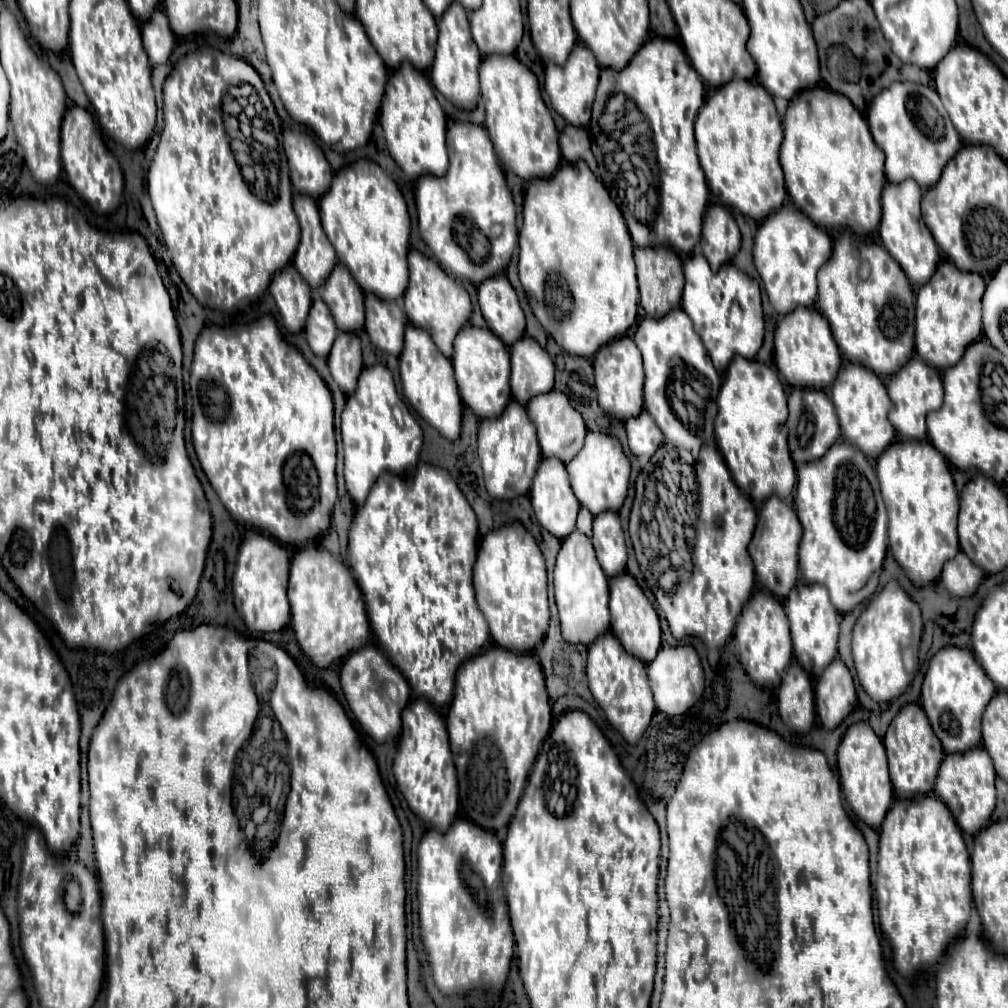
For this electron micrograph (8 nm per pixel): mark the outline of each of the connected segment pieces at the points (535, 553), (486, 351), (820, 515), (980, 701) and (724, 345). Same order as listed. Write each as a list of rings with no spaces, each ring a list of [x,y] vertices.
[[[519,522],[493,530],[483,538],[473,584],[477,604],[497,646],[513,652],[531,652],[545,638],[549,626],[545,560],[533,536]]]
[[[467,324],[455,338],[455,358],[451,362],[463,404],[467,404],[479,418],[497,418],[499,414],[503,414],[505,406],[511,402],[511,362],[507,346],[503,346],[503,342],[499,342],[499,338],[491,334],[491,330]]]
[[[835,442],[823,462],[797,466],[797,478],[793,506],[803,526],[801,576],[805,584],[825,586],[837,612],[849,612],[875,592],[887,550],[887,510],[883,510],[883,498],[879,498],[873,466],[853,446]]]
[[[945,646],[931,658],[921,686],[921,708],[945,752],[959,754],[981,744],[981,716],[993,694],[995,686],[991,678],[983,674],[983,668],[969,650]]]
[[[703,254],[687,258],[683,262],[683,270],[685,270],[685,290],[681,296],[681,308],[693,320],[695,330],[699,332],[717,372],[725,372],[733,356],[753,360],[763,344],[765,334],[759,284],[733,264],[727,264],[723,266],[723,270],[713,272],[707,266]]]

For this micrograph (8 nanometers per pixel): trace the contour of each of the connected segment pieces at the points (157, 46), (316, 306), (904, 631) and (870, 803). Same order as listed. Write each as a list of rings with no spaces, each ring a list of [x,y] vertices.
[[[155,10],[155,18],[151,18],[147,26],[141,26],[141,34],[143,34],[143,46],[149,56],[149,62],[153,66],[165,64],[175,46],[175,36],[171,34],[167,16],[161,10]]]
[[[315,298],[311,306],[311,314],[305,326],[305,336],[313,354],[327,358],[337,336],[337,326],[335,320],[331,318],[331,312],[327,310],[327,304],[321,298]]]
[[[891,580],[873,598],[867,610],[861,612],[853,628],[851,652],[859,684],[869,694],[869,698],[873,698],[875,702],[889,702],[905,692],[905,688],[913,680],[913,674],[905,670],[905,650],[917,656],[921,628],[923,624],[919,606],[905,594],[905,590],[895,580]]]
[[[865,722],[849,726],[845,732],[839,752],[837,752],[837,766],[839,766],[839,778],[841,778],[841,790],[843,796],[853,810],[853,814],[877,830],[893,802],[893,790],[891,790],[891,780],[887,772],[887,756],[883,750],[883,742],[877,738],[873,728]]]

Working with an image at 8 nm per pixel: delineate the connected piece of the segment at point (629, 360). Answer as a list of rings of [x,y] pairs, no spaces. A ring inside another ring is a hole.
[[[627,336],[617,338],[615,342],[609,342],[599,350],[593,358],[593,368],[595,368],[595,390],[597,390],[597,400],[603,412],[613,414],[619,420],[627,420],[633,416],[639,416],[643,410],[643,362],[639,348],[635,342]]]

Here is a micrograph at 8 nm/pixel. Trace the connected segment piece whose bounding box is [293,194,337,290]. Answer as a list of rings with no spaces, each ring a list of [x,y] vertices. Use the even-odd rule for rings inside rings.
[[[297,194],[293,198],[293,210],[301,226],[301,242],[295,252],[293,264],[303,280],[311,286],[311,290],[317,290],[325,284],[327,276],[337,264],[335,250],[331,250],[331,242],[327,242],[327,236],[323,234],[319,208],[313,198],[299,198]]]

